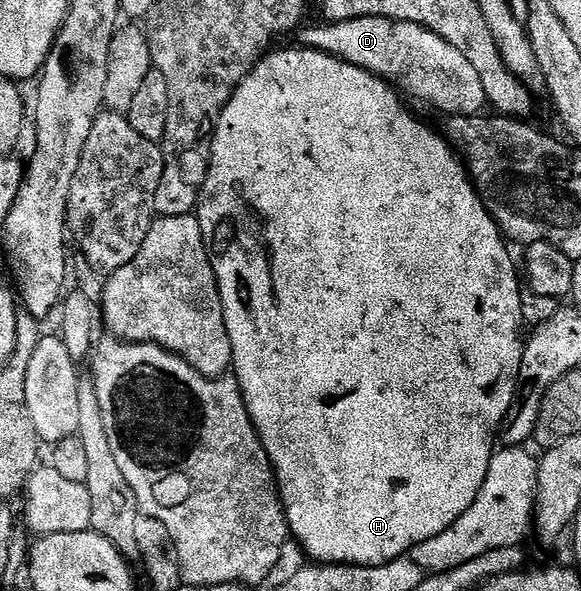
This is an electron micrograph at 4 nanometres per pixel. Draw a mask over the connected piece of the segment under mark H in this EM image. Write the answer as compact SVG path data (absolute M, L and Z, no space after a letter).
M273 50L265 55L253 67L250 74L240 82L238 89L222 109L220 120L216 122L216 129L210 136L208 176L204 182L204 189L200 193L200 206L196 208L194 214L202 229L202 237L212 262L216 283L220 286L226 333L230 337L232 346L232 371L242 389L242 397L246 401L246 409L250 413L254 429L276 471L276 481L280 484L280 497L284 501L284 510L288 517L291 534L303 547L307 558L317 564L348 563L352 567L376 567L395 559L405 558L413 547L422 545L422 541L430 541L430 537L438 537L438 533L450 529L450 525L454 525L454 521L458 521L458 517L462 517L462 513L466 513L466 509L474 505L486 481L486 473L490 469L490 461L498 443L501 423L515 399L516 383L519 380L520 367L523 365L526 324L522 317L522 301L520 300L522 279L518 274L517 260L516 263L512 260L512 255L508 252L509 244L500 226L492 219L492 214L480 200L480 193L475 183L472 182L472 176L468 174L468 169L464 166L461 156L457 154L447 138L439 130L431 131L422 120L415 119L408 112L407 105L403 103L405 100L401 92L393 84L387 83L385 79L379 79L375 73L367 71L366 68L360 68L358 65L347 63L338 56L328 55L324 51L295 50Z

